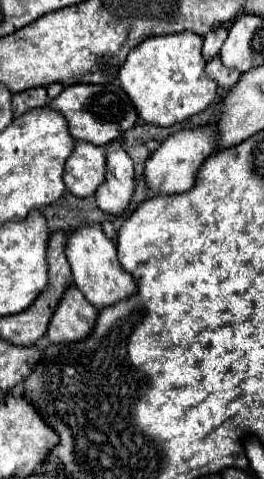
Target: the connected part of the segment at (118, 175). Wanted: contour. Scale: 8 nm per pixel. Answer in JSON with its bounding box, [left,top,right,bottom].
[96,141,134,213]

